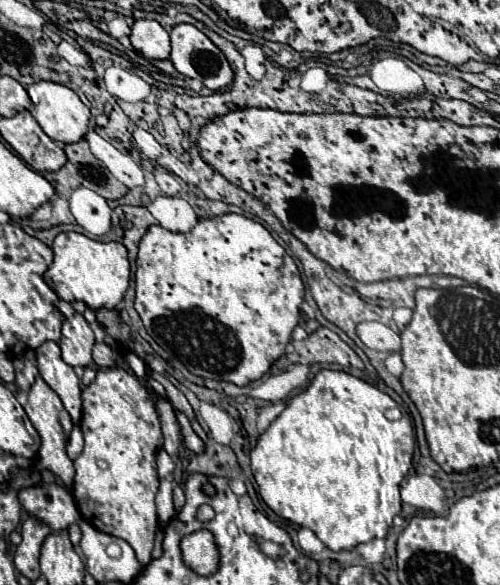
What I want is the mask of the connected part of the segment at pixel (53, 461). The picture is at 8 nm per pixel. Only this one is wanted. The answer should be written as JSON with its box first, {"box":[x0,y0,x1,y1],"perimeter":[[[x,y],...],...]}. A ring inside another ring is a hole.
{"box":[25,377,75,491],"perimeter":[[[37,377],[35,385],[31,387],[29,391],[29,401],[25,405],[25,411],[33,423],[33,427],[37,429],[37,433],[41,435],[41,449],[37,453],[37,467],[43,471],[43,469],[49,469],[51,473],[55,473],[57,477],[63,479],[65,483],[65,489],[71,491],[71,483],[73,483],[73,475],[75,475],[75,469],[73,469],[73,463],[71,459],[67,457],[65,453],[65,445],[67,445],[67,439],[69,439],[69,433],[73,429],[73,421],[71,421],[71,415],[67,415],[59,395],[41,379]]]}

